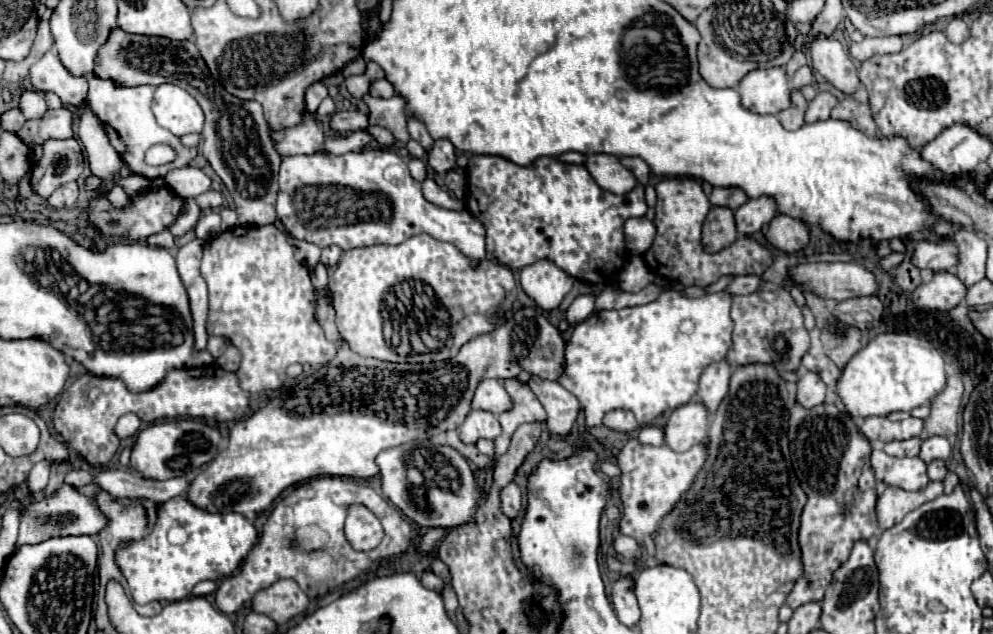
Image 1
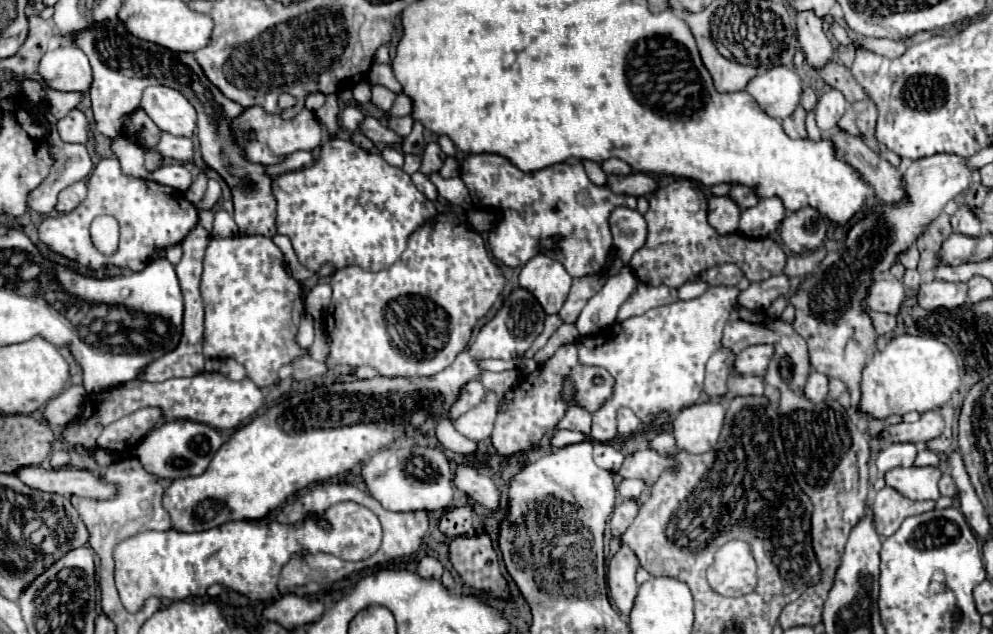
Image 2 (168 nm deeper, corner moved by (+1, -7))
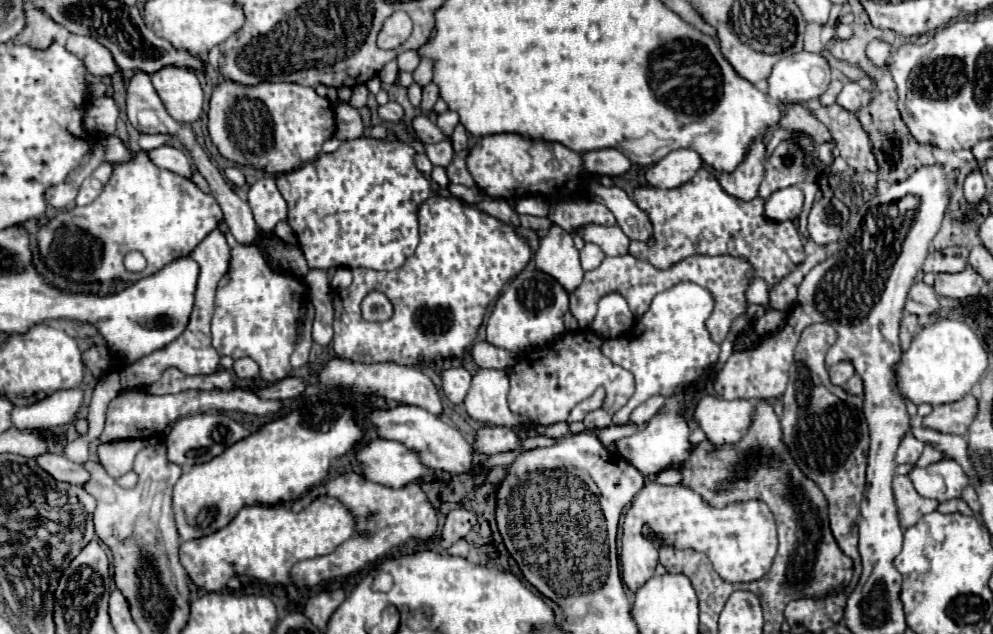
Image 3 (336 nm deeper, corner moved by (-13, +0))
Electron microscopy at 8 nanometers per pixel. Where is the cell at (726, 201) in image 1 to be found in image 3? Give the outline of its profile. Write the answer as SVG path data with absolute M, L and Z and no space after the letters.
M784 140L778 144L778 148L772 152L766 164L766 172L764 172L764 180L760 184L758 196L766 200L772 192L802 182L806 174L808 174L806 154L796 142Z

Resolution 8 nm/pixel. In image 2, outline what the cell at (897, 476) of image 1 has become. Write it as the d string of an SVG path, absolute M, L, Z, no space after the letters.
M896 467L886 473L886 485L900 491L912 501L938 501L938 481L942 471L938 467Z

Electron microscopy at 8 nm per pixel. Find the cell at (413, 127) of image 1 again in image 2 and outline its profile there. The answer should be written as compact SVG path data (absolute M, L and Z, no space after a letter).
M390 117L390 119L388 119L388 127L390 127L392 131L396 131L398 135L406 137L406 135L410 135L410 131L412 131L412 117Z

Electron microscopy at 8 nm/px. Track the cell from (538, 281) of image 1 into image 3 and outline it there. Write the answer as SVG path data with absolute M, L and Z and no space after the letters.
M552 226L548 236L540 240L534 262L540 272L552 276L558 284L562 284L568 294L572 294L584 278L584 270L580 266L578 250L572 244L572 236L560 226Z

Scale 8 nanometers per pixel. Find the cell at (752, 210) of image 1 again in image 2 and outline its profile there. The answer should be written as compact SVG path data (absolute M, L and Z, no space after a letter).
M764 197L758 205L742 211L738 231L746 237L768 237L772 235L782 219L786 217L786 209L778 197Z

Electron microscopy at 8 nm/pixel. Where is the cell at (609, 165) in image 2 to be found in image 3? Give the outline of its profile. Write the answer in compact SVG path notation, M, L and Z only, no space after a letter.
M606 148L606 150L594 150L584 154L584 168L588 174L594 178L600 176L622 176L624 172L630 170L630 160L616 148Z

